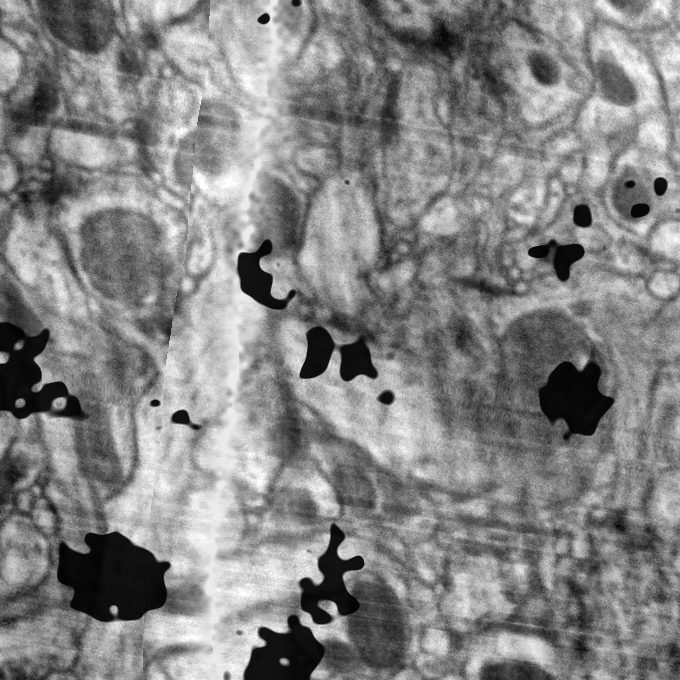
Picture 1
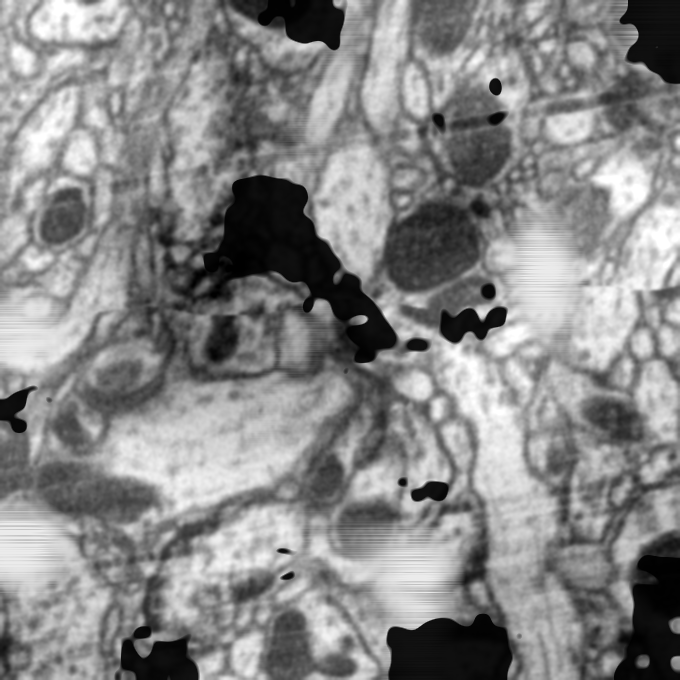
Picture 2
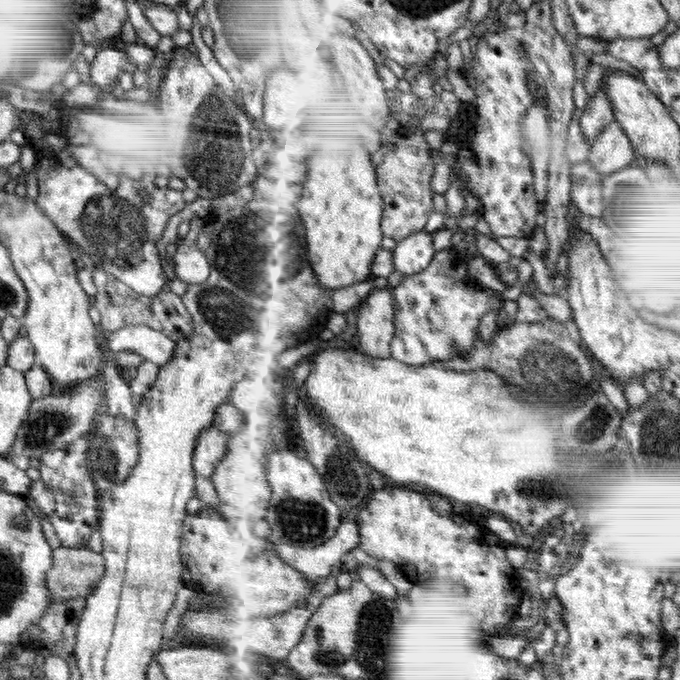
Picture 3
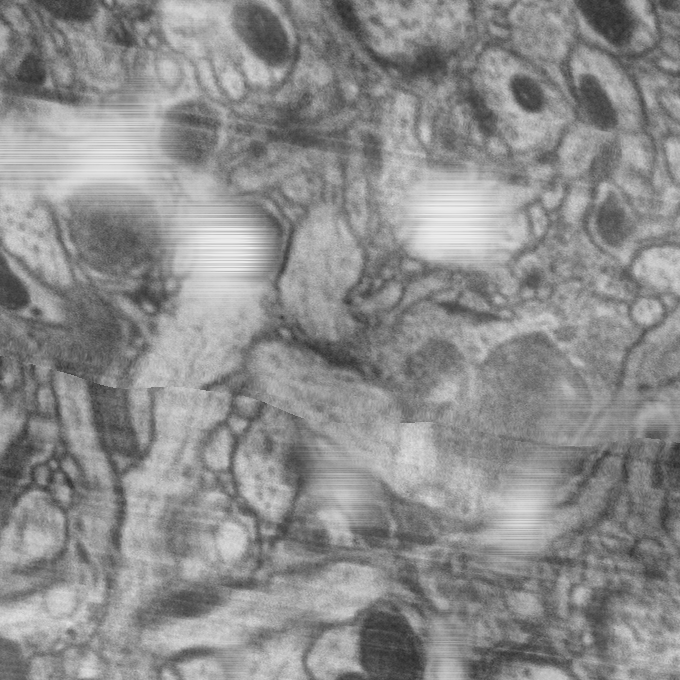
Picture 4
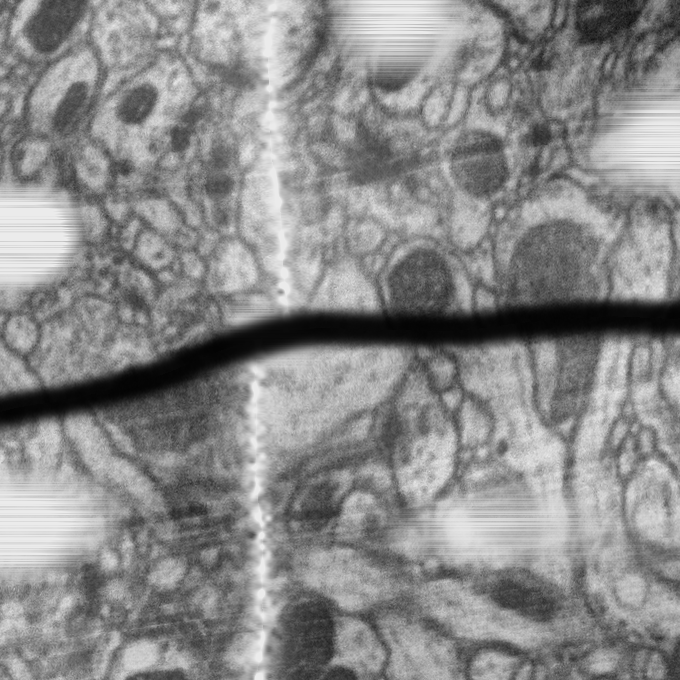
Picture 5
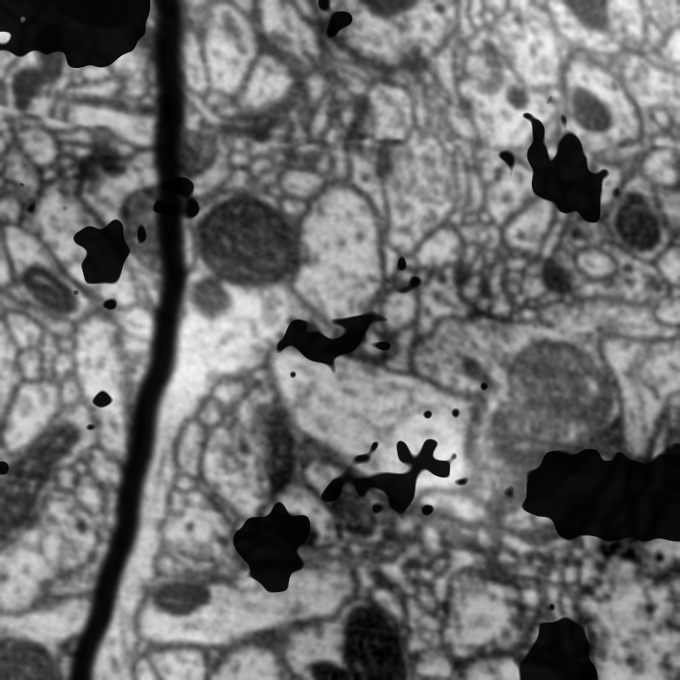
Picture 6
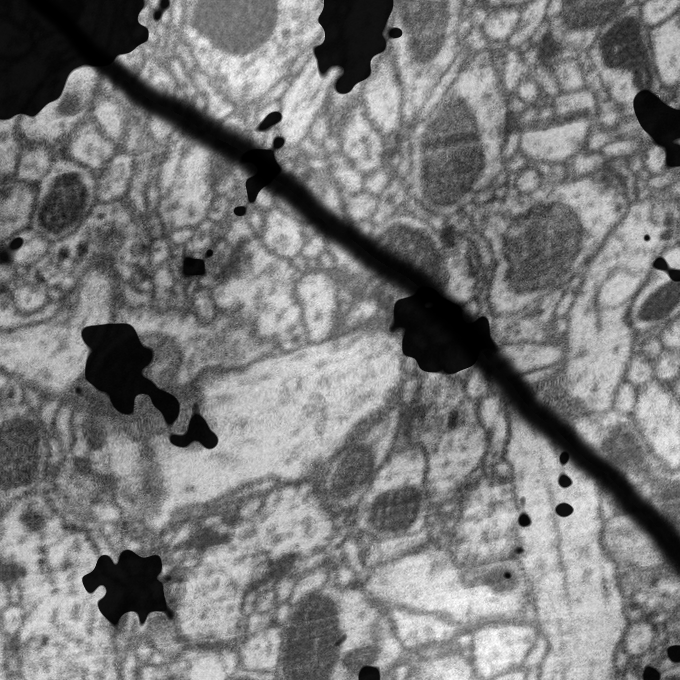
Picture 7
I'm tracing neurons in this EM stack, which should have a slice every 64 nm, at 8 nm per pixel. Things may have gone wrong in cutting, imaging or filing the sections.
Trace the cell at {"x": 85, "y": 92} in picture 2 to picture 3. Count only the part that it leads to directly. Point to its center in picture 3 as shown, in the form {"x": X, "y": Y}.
{"x": 598, "y": 113}

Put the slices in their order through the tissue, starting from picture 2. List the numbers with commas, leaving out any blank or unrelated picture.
2, 3, 7, 6, 1, 4, 5

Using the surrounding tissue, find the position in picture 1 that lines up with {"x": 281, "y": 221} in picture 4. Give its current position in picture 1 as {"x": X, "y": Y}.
{"x": 297, "y": 196}

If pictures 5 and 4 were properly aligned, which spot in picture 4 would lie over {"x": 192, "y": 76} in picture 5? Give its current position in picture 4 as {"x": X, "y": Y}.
{"x": 475, "y": 62}

